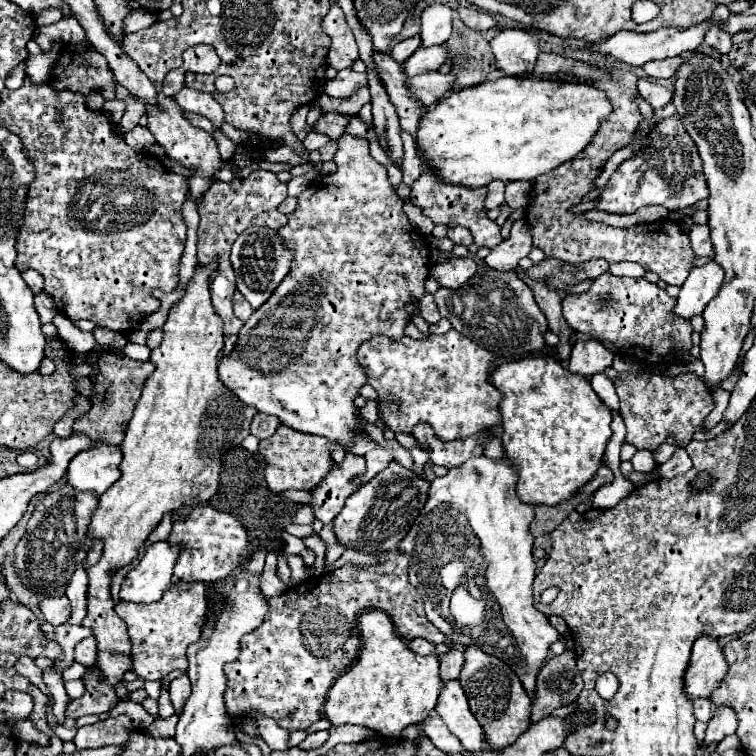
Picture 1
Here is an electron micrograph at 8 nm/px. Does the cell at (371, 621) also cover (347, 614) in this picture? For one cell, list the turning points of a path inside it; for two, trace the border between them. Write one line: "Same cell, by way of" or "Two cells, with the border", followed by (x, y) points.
Two cells, with the border (358, 623), (358, 618), (364, 612), (385, 612), (390, 617), (390, 620), (392, 620), (392, 624), (394, 624), (399, 637), (407, 641)

